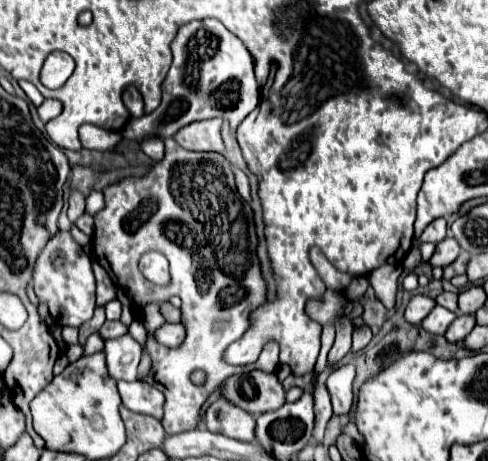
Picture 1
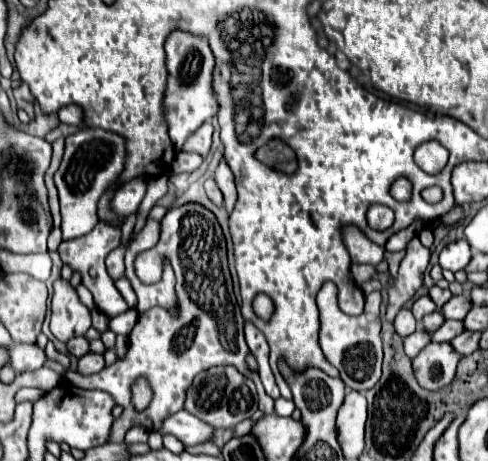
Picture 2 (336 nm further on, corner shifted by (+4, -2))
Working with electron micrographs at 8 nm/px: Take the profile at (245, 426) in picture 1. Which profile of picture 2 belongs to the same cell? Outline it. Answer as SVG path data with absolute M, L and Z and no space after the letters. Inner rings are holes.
M184 409L166 417L166 421L162 421L158 431L160 431L160 435L174 435L184 445L196 445L196 443L210 441L212 433L214 433L214 429L210 425L202 423L198 417L186 413Z

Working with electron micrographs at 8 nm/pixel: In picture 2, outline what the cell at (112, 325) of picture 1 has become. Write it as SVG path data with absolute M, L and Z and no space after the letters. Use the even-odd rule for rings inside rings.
M74 337L74 339L66 341L66 347L68 347L70 355L82 357L88 351L88 341L86 341L86 337Z

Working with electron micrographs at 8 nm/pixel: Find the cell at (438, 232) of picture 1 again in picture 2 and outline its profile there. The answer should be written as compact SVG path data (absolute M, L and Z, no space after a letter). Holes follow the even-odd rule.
M414 237L408 247L406 247L406 257L400 263L398 269L398 277L394 279L392 285L388 285L388 311L386 311L386 319L394 321L398 309L414 297L414 293L422 287L422 277L424 271L428 267L428 259L430 259L430 251L418 241L418 237Z

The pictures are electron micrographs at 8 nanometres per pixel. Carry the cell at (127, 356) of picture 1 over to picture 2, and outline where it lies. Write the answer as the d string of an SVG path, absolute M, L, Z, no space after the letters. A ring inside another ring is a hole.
M86 353L78 361L78 373L82 375L94 375L104 367L104 357L96 353Z

